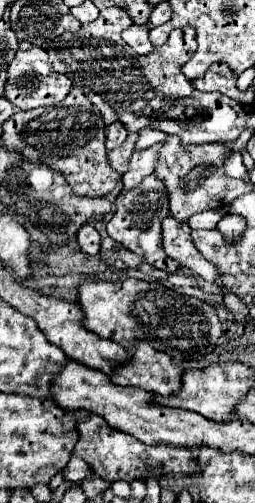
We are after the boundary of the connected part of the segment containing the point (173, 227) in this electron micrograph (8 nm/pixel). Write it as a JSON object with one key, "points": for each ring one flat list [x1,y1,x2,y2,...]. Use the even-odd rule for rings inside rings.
{"points":[[171,216,163,220,163,246,169,258,177,260,181,266,191,268,201,278,217,284,217,270,209,266,209,262,195,250,191,242,191,228,187,222,179,222]]}

